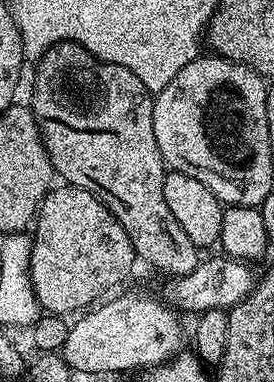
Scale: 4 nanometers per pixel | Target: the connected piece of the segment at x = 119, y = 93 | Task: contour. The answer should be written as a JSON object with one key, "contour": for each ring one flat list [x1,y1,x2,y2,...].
{"contour":[[74,41,56,43,46,54,37,58,36,65,38,65,38,70,34,73,34,102,32,102,32,108,34,118,38,120,38,128,42,130,42,140,46,143,50,162,54,164,55,174,65,184,75,185,78,189,96,195,96,199,100,199,100,203,104,203,108,207,108,211,112,211,112,215,116,215,116,219,122,224,124,231,128,231,128,239,134,248,134,256,141,264,143,261,144,264,151,265,152,268,159,269,162,273,167,273,166,277,170,279,182,277,190,270,197,268,200,262,199,246,194,245,192,239,188,239,187,233,180,228,180,223,176,223,176,219,164,199,164,179,168,172,168,166,162,160,160,147,156,147,156,135,152,131,154,97,144,87,144,83,140,83,140,79,136,79,136,75,132,75,132,71,128,71,128,67,120,67,116,63,108,63,107,61,100,62,88,50,80,47]]}

